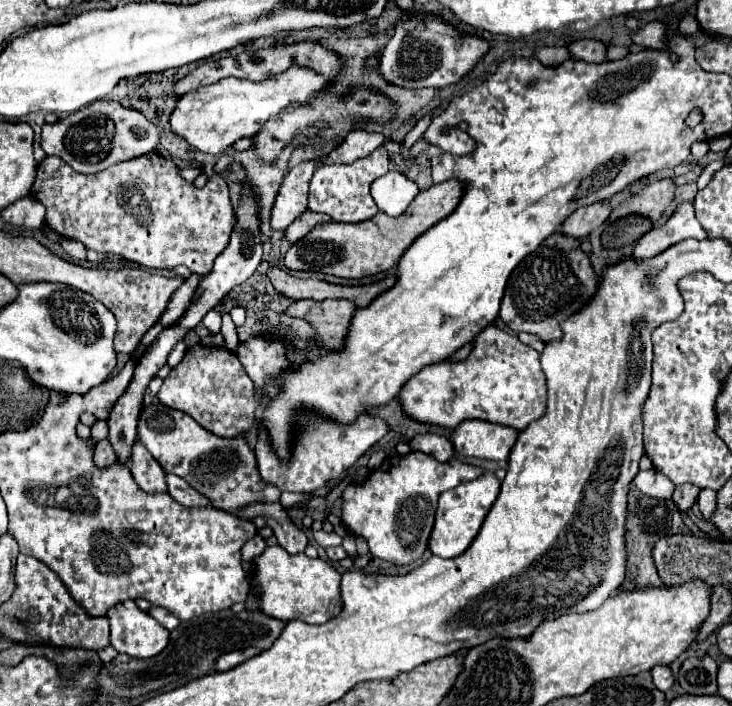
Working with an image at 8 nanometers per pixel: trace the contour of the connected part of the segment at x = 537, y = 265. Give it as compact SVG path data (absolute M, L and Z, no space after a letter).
M557 230L511 272L499 316L513 332L529 332L543 340L555 340L561 336L557 324L585 306L595 294L595 288L597 274L587 254L579 248L579 240Z

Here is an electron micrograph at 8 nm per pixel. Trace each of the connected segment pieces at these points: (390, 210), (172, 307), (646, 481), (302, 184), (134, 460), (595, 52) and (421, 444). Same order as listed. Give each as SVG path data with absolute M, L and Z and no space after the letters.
M387 172L371 184L371 196L377 208L393 218L401 216L411 206L417 194L417 184L401 172Z
M191 274L191 276L183 282L183 286L171 296L173 300L171 300L169 306L167 306L167 312L163 312L163 316L159 318L161 324L169 324L171 320L177 320L177 318L189 308L191 300L193 300L193 294L195 294L197 288L199 288L199 282L201 282L201 278L195 276L195 274Z
M651 468L651 470L641 470L641 472L635 476L633 484L637 486L639 492L643 492L643 494L647 494L647 496L657 496L657 498L671 498L673 488L675 488L675 484L673 484L665 474L661 474L661 472L655 470L655 468Z
M317 160L301 162L299 166L291 168L281 184L279 196L275 200L275 208L271 214L271 228L273 230L287 230L293 220L297 220L307 210L307 192L309 180L313 176Z
M135 440L129 460L131 460L129 462L131 474L133 474L133 478L141 490L151 492L151 494L167 492L165 472L159 466L159 462L151 456L151 452L141 444L141 440Z
M577 40L567 44L567 50L573 58L587 60L587 62L607 62L605 58L605 44L599 40Z
M417 434L411 442L409 442L411 450L419 450L423 454L429 454L433 456L435 460L439 462L447 462L453 458L455 450L453 450L453 444L449 442L449 438L441 436L441 434Z

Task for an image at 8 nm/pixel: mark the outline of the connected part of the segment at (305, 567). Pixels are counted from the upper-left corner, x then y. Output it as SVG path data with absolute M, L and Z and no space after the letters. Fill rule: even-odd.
M269 546L255 560L255 584L261 590L261 610L283 622L303 620L307 624L325 624L339 616L341 600L341 574L325 560L307 558L305 554L289 554L281 546Z

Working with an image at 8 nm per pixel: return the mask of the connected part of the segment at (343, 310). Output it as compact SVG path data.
M297 300L287 308L287 314L307 320L319 334L319 344L329 350L341 350L349 334L351 316L357 306L347 300Z

